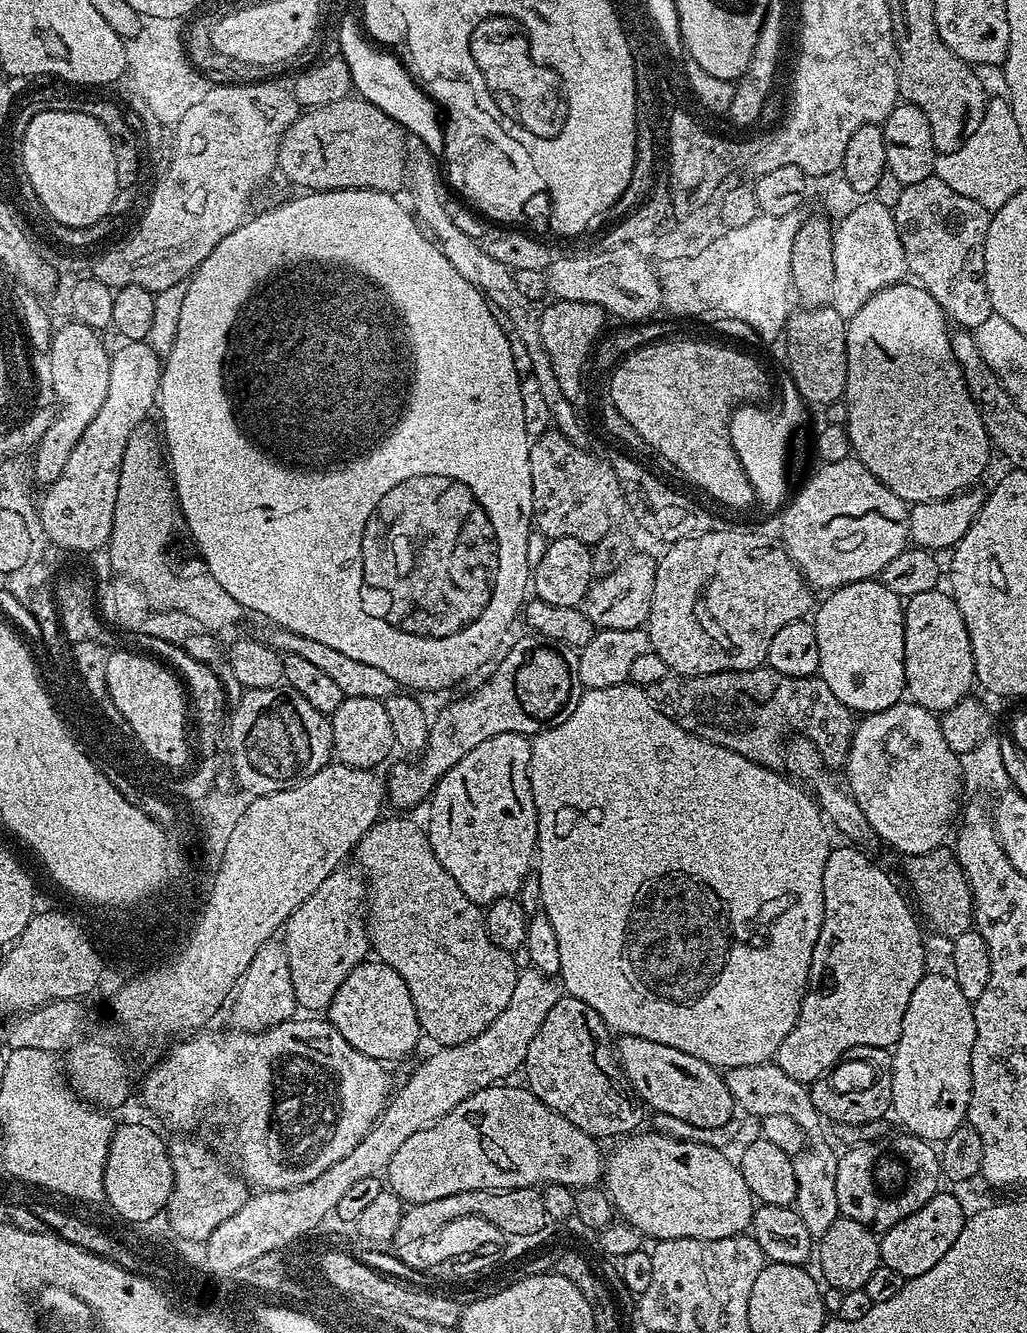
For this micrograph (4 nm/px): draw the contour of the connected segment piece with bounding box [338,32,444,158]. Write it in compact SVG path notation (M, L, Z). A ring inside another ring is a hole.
M354 32L350 34L341 36L338 50L350 67L353 89L361 99L370 101L388 117L394 118L411 137L416 136L426 146L429 155L441 157L444 153L444 131L441 117L439 120L434 108L435 101L419 86L400 60L380 58L374 52L366 52L368 48L358 44L358 35L354 36Z

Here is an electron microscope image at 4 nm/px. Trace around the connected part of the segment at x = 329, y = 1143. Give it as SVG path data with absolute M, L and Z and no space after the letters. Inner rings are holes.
M293 1018L282 1022L273 1028L267 1028L265 1032L246 1032L243 1030L231 1030L232 1032L208 1032L212 1030L201 1030L179 1042L173 1043L167 1049L168 1052L152 1069L148 1072L148 1077L144 1080L144 1104L160 1120L165 1120L172 1128L178 1128L179 1133L192 1134L196 1127L207 1118L212 1112L212 1124L220 1128L220 1136L224 1139L226 1147L232 1151L232 1156L236 1159L239 1175L243 1177L249 1185L260 1190L273 1192L274 1190L290 1190L294 1186L302 1186L306 1182L314 1182L318 1174L326 1174L334 1162L342 1162L362 1138L366 1138L369 1130L376 1125L380 1118L380 1113L384 1111L384 1105L390 1099L390 1087L388 1088L388 1072L383 1063L350 1046L342 1034L327 1018L304 1018L300 1020Z

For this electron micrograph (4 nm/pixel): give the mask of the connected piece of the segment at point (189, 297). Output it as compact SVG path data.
M339 188L333 192L305 191L296 195L300 196L262 213L261 216L253 215L245 219L238 230L226 234L226 238L222 238L218 246L214 246L210 258L203 260L187 281L186 302L182 302L182 314L178 314L176 341L172 349L166 353L166 359L162 364L158 397L158 413L160 412L160 420L164 423L162 444L166 449L167 463L170 465L172 487L176 490L178 512L183 523L184 520L188 523L188 528L196 539L196 548L200 551L197 552L199 559L203 560L204 565L210 570L214 582L218 582L218 586L222 586L222 590L226 590L230 598L240 603L241 608L249 613L257 612L258 615L272 620L268 622L273 625L290 630L294 634L314 638L314 642L323 642L333 650L354 658L354 662L367 662L369 666L375 666L377 670L390 674L390 678L394 678L397 685L405 689L415 690L417 693L440 692L443 688L452 688L455 684L462 683L467 676L474 675L492 655L497 655L496 647L503 642L508 627L518 620L530 592L526 542L528 533L533 531L534 525L528 453L530 437L523 418L520 389L522 376L514 368L509 333L503 323L500 325L496 321L498 316L492 304L485 299L483 292L458 274L457 265L453 264L439 247L436 249L424 237L425 229L417 223L413 213L404 204L402 206L395 200L397 197L393 193L375 192L365 188Z

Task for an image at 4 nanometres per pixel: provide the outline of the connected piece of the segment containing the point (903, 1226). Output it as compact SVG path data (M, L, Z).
M937 1191L936 1196L930 1198L930 1202L926 1202L926 1206L922 1206L922 1210L914 1210L914 1214L910 1214L910 1218L902 1218L902 1222L898 1222L890 1231L879 1237L880 1262L883 1267L898 1270L898 1274L911 1278L918 1274L926 1274L926 1270L930 1270L930 1266L938 1266L942 1254L946 1254L946 1250L950 1250L950 1246L954 1246L958 1234L962 1234L962 1226L966 1219L966 1211L964 1212L963 1206L960 1205L959 1198L952 1192L944 1191Z

